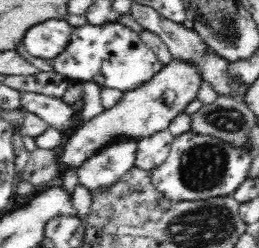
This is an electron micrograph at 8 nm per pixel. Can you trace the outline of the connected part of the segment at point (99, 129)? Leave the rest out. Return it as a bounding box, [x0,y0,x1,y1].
[58,59,203,173]

